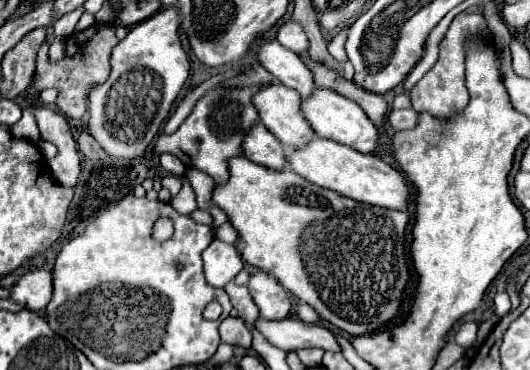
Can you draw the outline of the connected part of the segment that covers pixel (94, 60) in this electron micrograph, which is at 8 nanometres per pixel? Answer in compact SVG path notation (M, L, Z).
M94 23L92 27L84 31L74 31L66 41L64 41L64 57L56 63L50 61L48 57L48 47L50 43L42 43L38 49L36 57L36 75L34 75L34 89L44 91L48 87L58 89L56 97L56 107L60 113L64 113L68 119L82 119L82 115L88 109L88 93L94 85L104 83L106 75L110 73L110 51L118 43L114 35L114 27L108 23Z

